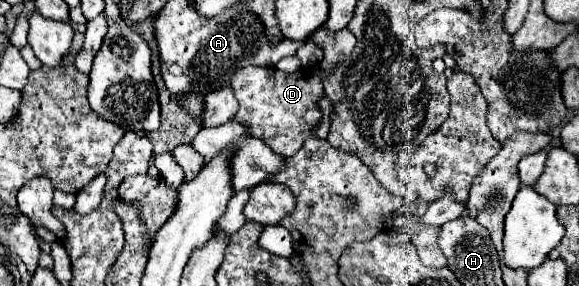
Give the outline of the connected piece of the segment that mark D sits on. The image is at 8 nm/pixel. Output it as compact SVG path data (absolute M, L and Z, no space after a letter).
M319 28L315 34L321 34L321 44L325 50L325 58L315 70L297 70L295 74L281 72L277 68L255 68L247 66L239 70L231 78L231 88L235 92L235 98L239 100L239 112L235 114L235 120L239 120L243 126L247 126L247 132L255 138L263 140L271 150L293 156L303 146L303 142L313 136L313 128L321 122L323 112L317 108L317 100L323 96L323 78L325 74L331 74L335 66L339 66L347 56L353 52L357 40L355 36L345 28L339 30L339 34L329 34L327 30Z

